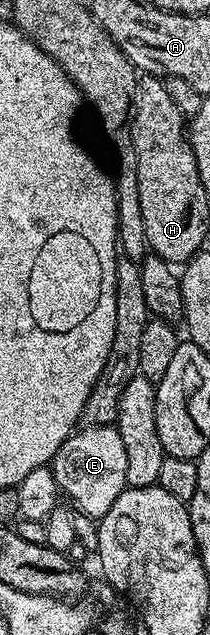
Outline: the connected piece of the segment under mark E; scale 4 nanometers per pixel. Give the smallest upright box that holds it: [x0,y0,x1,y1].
[50,425,128,518]

